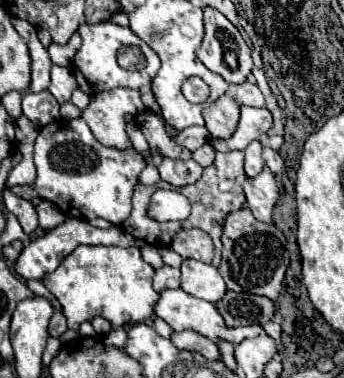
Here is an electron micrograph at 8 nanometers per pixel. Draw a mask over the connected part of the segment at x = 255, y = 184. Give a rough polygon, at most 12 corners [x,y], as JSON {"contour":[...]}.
{"contour":[[264,167],[242,187],[258,221],[272,223],[278,185]]}

